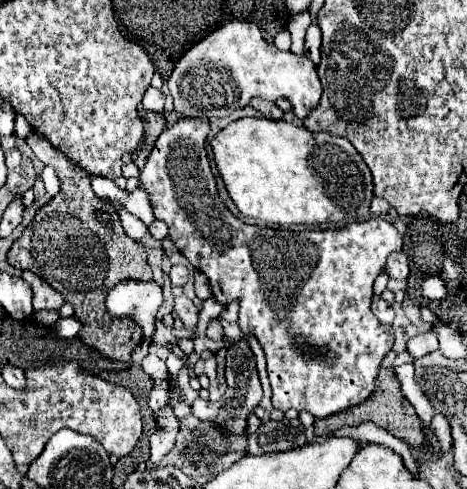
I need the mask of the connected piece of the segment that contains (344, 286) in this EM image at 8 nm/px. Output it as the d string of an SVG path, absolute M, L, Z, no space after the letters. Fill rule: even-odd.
M181 117L177 123L173 123L171 127L167 127L151 155L147 157L147 163L145 167L141 169L141 187L147 191L149 195L149 201L151 201L151 207L153 207L153 213L155 213L155 219L167 223L169 227L169 237L173 241L173 245L187 257L187 261L197 269L197 271L203 271L207 277L209 277L209 283L211 283L211 291L213 291L213 297L221 303L221 305L229 305L231 301L239 301L241 305L241 315L239 315L239 325L245 333L253 333L259 343L263 345L265 349L265 357L267 357L267 373L269 373L269 381L271 381L271 389L273 389L273 407L275 409L281 409L281 411L287 411L287 409L297 409L297 411L309 411L313 413L317 419L321 417L329 417L333 413L339 413L343 409L349 409L353 405L359 405L363 403L373 391L375 391L375 385L377 385L377 373L379 373L379 365L383 361L383 357L391 351L393 347L393 329L389 325L383 325L373 313L371 313L371 297L373 297L373 281L375 277L385 269L385 261L387 261L387 255L393 253L393 251L399 251L403 241L401 241L401 235L395 231L395 227L385 221L385 219L377 219L377 217L371 217L369 221L357 221L357 223L351 223L343 229L329 229L329 231L301 231L301 233L293 233L293 231L283 231L283 229L271 229L271 227L259 227L259 225L247 225L243 223L241 219L237 219L229 209L227 205L219 199L219 193L217 193L217 181L215 181L215 175L209 167L209 155L207 155L207 149L205 149L205 139L209 135L209 119L205 117Z

